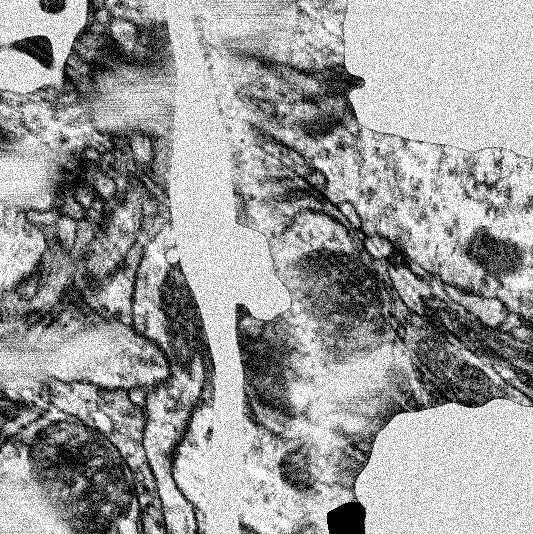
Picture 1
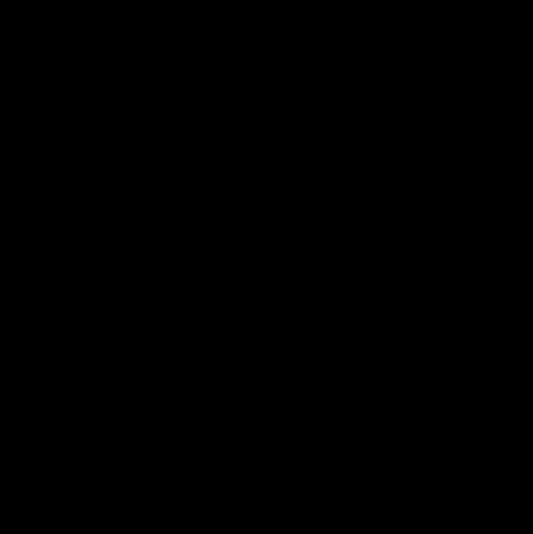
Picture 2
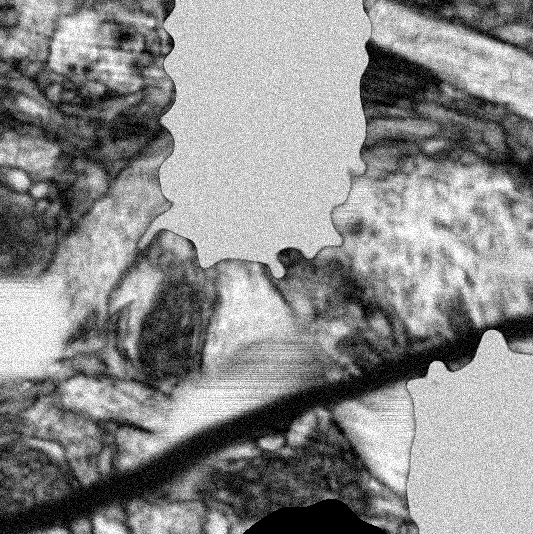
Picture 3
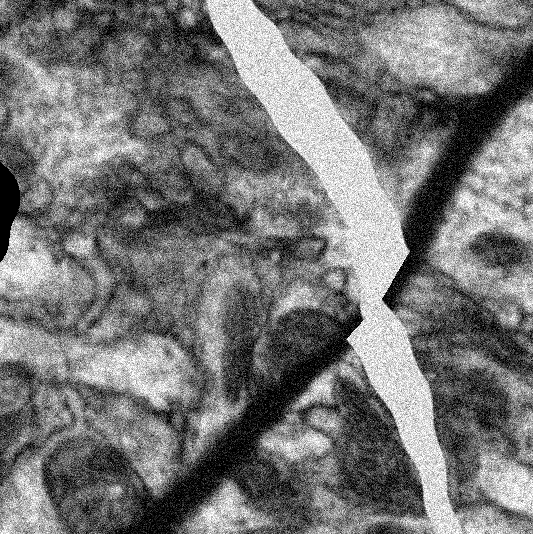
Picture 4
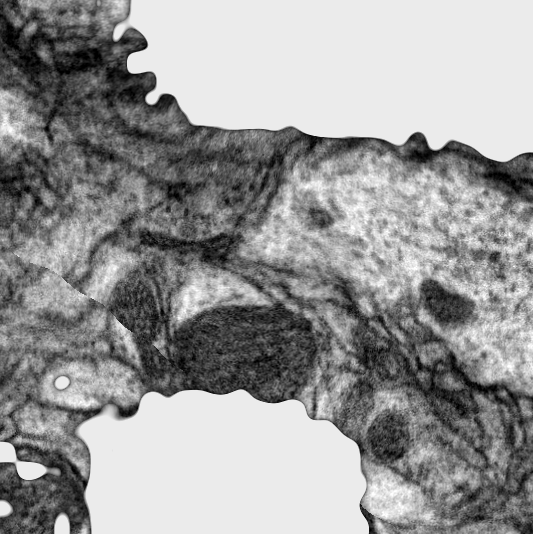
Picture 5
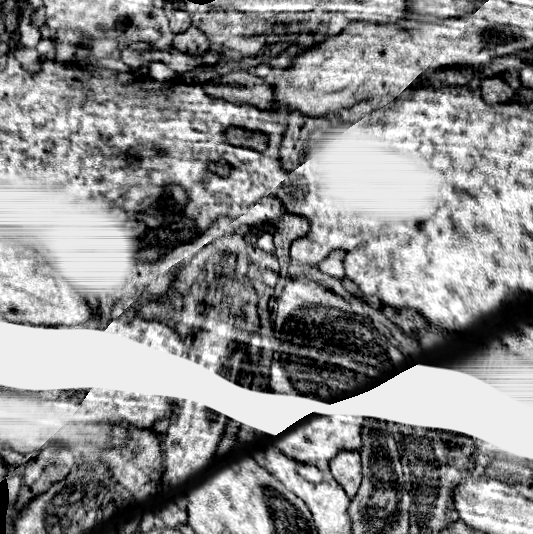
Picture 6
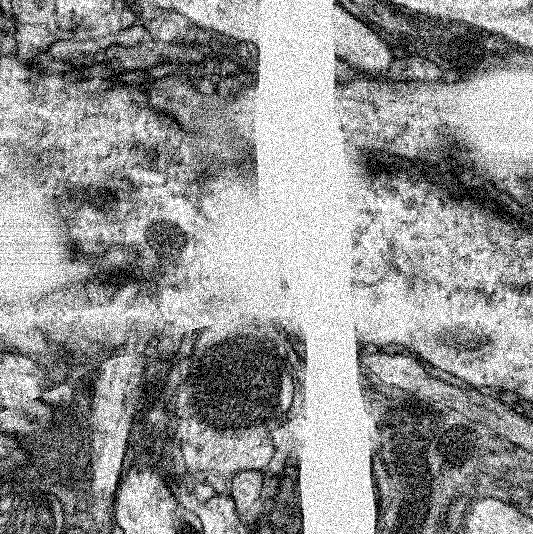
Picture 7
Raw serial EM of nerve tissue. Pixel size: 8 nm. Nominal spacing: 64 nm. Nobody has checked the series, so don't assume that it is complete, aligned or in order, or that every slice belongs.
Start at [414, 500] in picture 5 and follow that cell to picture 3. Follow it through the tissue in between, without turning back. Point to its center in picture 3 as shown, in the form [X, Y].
[397, 462]

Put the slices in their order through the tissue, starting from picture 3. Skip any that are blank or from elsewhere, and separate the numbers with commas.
3, 5, 1, 4, 6, 7

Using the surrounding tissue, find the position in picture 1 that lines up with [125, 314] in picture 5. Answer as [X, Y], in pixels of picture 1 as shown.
[174, 294]

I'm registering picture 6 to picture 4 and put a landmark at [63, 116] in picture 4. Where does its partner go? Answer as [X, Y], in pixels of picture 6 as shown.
[46, 159]

